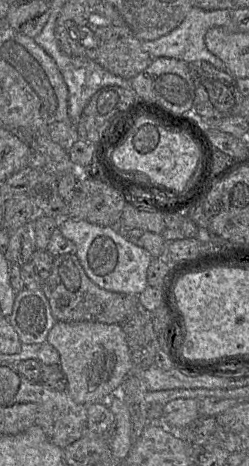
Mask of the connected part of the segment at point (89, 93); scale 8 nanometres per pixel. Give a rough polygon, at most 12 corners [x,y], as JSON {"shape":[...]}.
{"shape":[[55,19],[34,41],[54,60],[68,89],[68,116],[75,126],[101,88],[129,88],[87,58],[58,47]]}

